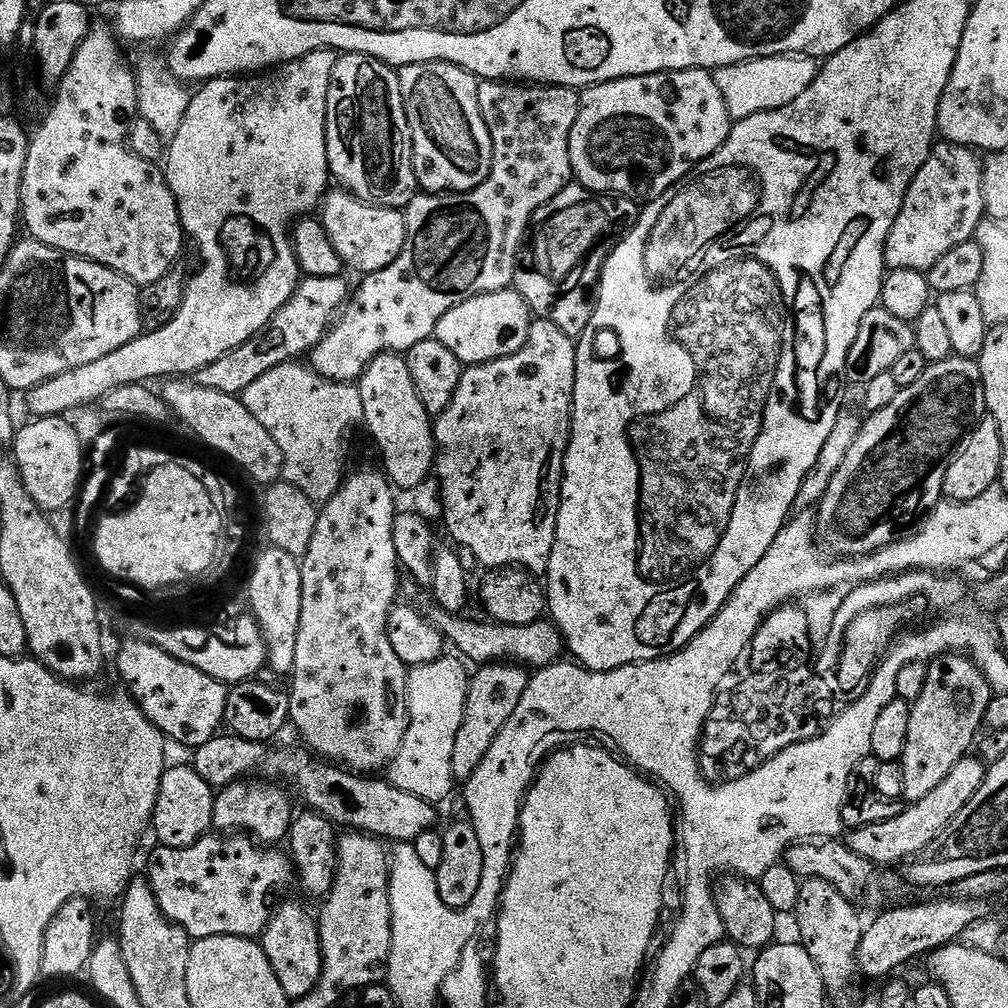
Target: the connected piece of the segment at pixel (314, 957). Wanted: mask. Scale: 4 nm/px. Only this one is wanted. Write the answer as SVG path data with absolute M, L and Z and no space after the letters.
M288 900L273 911L272 917L264 927L258 943L264 949L270 966L274 966L274 974L278 974L278 983L288 996L289 1001L300 1000L308 996L314 986L322 978L322 942L320 941L320 925L317 917L312 916L300 904Z

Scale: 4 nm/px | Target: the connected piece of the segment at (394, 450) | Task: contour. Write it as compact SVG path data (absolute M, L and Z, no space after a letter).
M384 352L364 373L360 375L358 387L362 394L362 410L364 411L363 427L372 431L376 444L380 447L380 456L384 459L382 471L388 477L393 489L408 492L411 488L420 488L433 475L436 467L436 433L434 431L433 413L426 410L422 398L418 394L418 386L414 386L414 374L410 370L407 359L394 352Z

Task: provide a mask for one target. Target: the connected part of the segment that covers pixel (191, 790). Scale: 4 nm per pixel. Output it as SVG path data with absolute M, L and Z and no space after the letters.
M185 766L185 768L169 767L158 786L158 798L152 811L151 831L156 831L156 836L160 839L157 841L165 848L189 848L194 842L209 835L212 828L215 801L214 790L206 782L206 778L202 778L202 774L196 772L195 768L191 766Z

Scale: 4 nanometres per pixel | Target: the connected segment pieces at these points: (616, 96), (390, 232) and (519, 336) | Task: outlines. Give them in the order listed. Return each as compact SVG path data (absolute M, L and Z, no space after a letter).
M691 68L690 70L678 70L677 72L659 72L658 74L650 74L649 76L631 76L630 78L622 78L621 80L611 80L605 84L593 84L591 88L583 89L580 92L578 122L574 122L574 130L570 130L572 174L579 183L583 184L585 188L589 188L592 192L627 196L637 202L651 202L657 196L661 196L666 190L676 187L702 161L713 156L731 134L733 123L730 110L726 110L726 98L722 94L722 90L718 90L718 82L715 75L707 68Z
M332 190L322 201L322 223L334 250L344 259L345 265L359 274L386 270L403 254L410 240L410 225L399 208L380 208L367 204L343 190Z
M506 287L500 292L478 294L454 306L454 310L446 310L436 324L434 339L442 342L442 346L446 346L446 350L450 350L450 354L458 357L465 366L485 364L518 354L518 350L522 350L530 338L533 319L531 306L519 292Z

